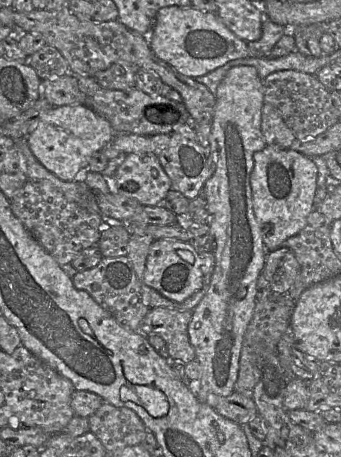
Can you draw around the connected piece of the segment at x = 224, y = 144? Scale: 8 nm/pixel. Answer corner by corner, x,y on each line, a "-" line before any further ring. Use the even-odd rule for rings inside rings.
253,66
232,67
219,84
215,96
209,135
209,176
203,189
215,265
209,288
193,310
188,326
190,343
201,365
202,375
198,383
187,384
203,403
209,394
228,396
235,391
244,335
257,302
257,279
270,252
265,249
262,228
254,213
250,182
254,154
267,146
261,130
263,79

